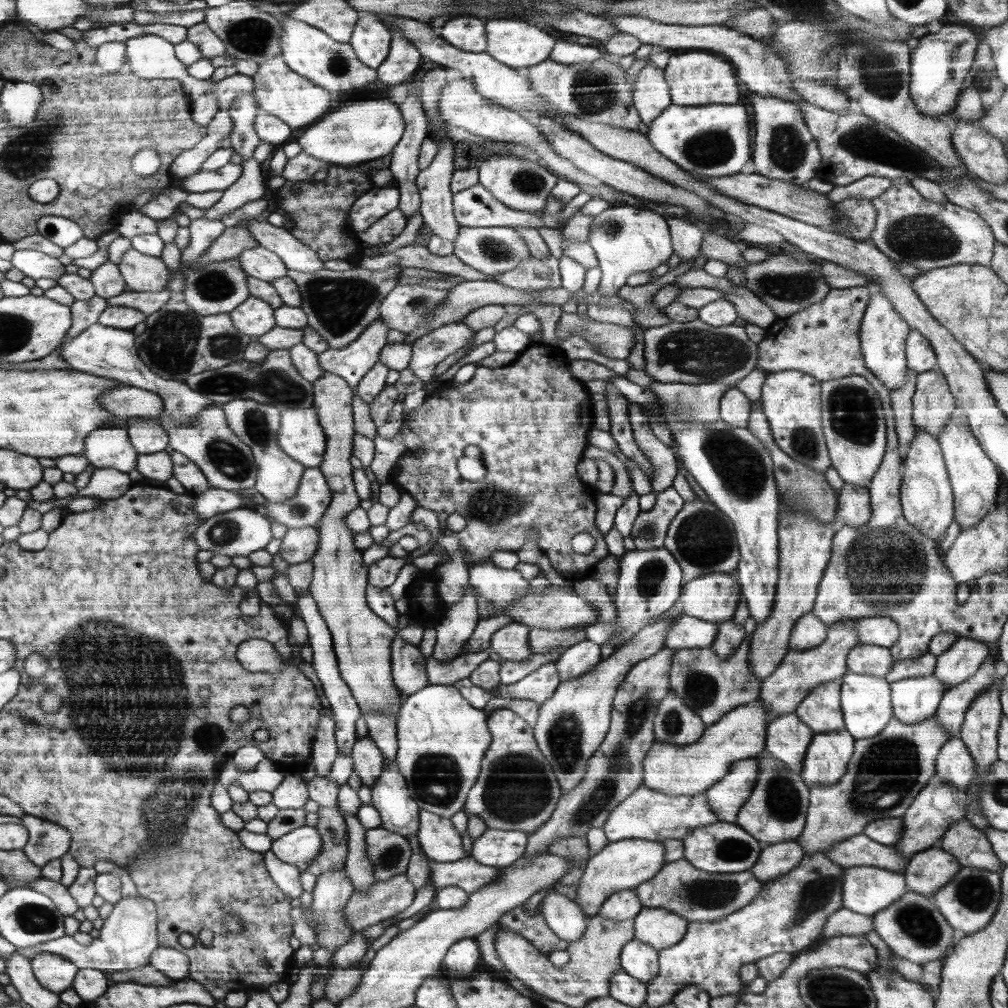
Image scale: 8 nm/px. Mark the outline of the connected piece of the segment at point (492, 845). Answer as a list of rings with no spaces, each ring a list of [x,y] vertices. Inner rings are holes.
[[[487,829],[473,840],[471,857],[491,867],[509,867],[526,854],[529,834]]]

